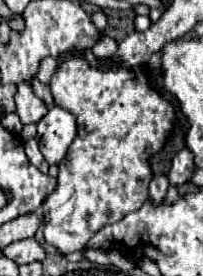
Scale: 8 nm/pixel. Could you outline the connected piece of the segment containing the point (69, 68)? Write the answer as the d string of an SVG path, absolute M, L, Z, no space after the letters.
M72 57L62 63L52 81L50 89L58 107L76 115L78 135L68 149L68 155L58 165L58 185L54 193L42 203L44 209L44 237L46 243L54 245L62 255L80 251L88 239L102 229L106 223L120 221L126 213L132 213L148 197L148 181L152 177L148 157L154 155L166 141L174 123L174 107L160 93L150 87L144 69L112 69L100 71L90 69L86 59Z

